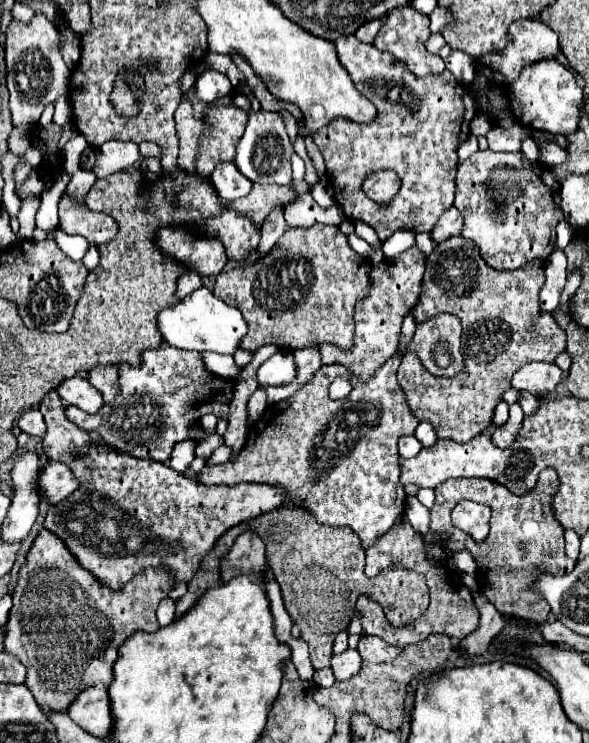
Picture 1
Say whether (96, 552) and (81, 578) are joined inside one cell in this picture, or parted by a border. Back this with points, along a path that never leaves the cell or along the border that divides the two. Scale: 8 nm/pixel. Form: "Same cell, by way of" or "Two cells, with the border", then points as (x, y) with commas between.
Two cells, with the border (68, 547), (82, 566), (93, 572), (98, 577), (98, 580), (102, 581), (102, 584), (109, 586)

